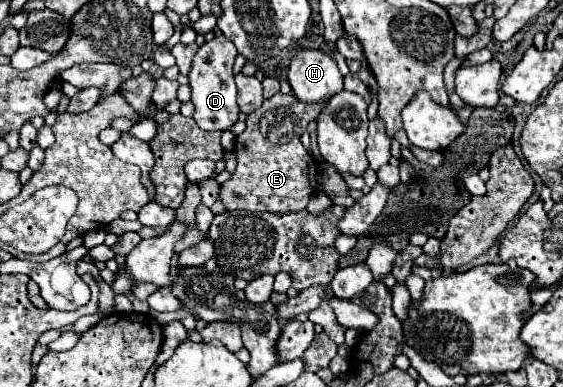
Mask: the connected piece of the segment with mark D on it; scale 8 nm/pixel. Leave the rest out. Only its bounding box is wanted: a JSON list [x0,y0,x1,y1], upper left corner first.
[189,35,239,131]

